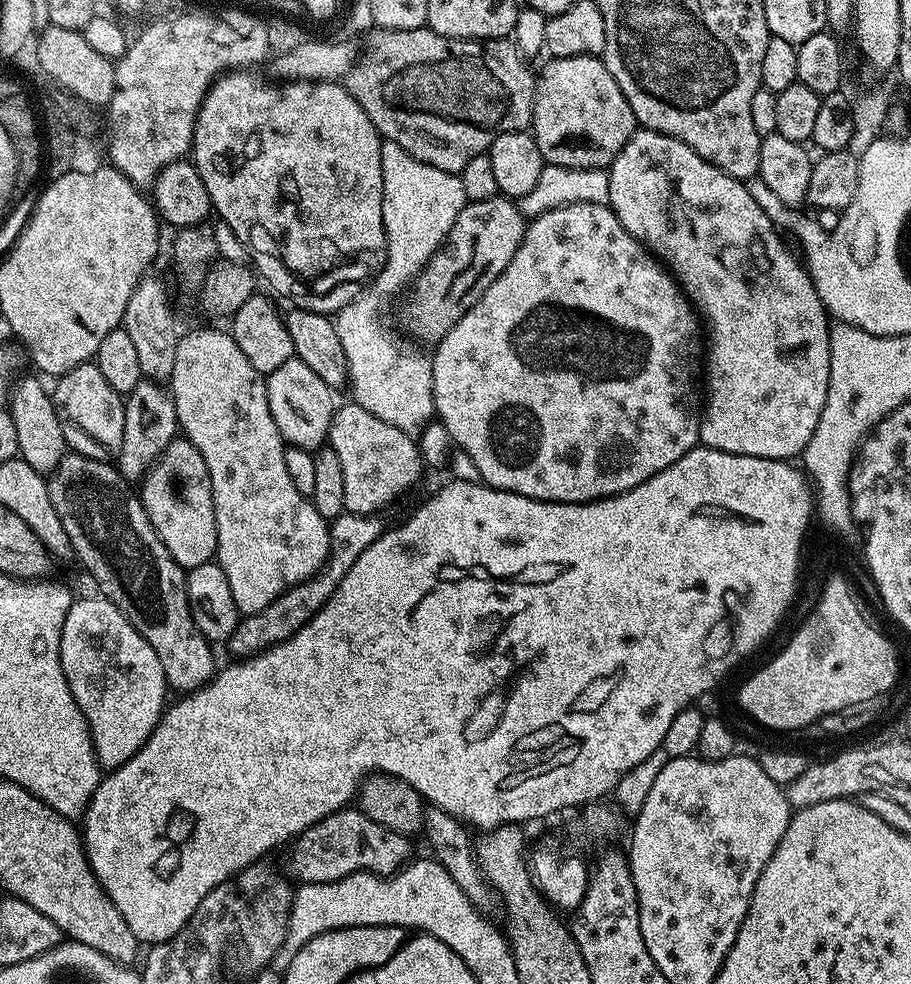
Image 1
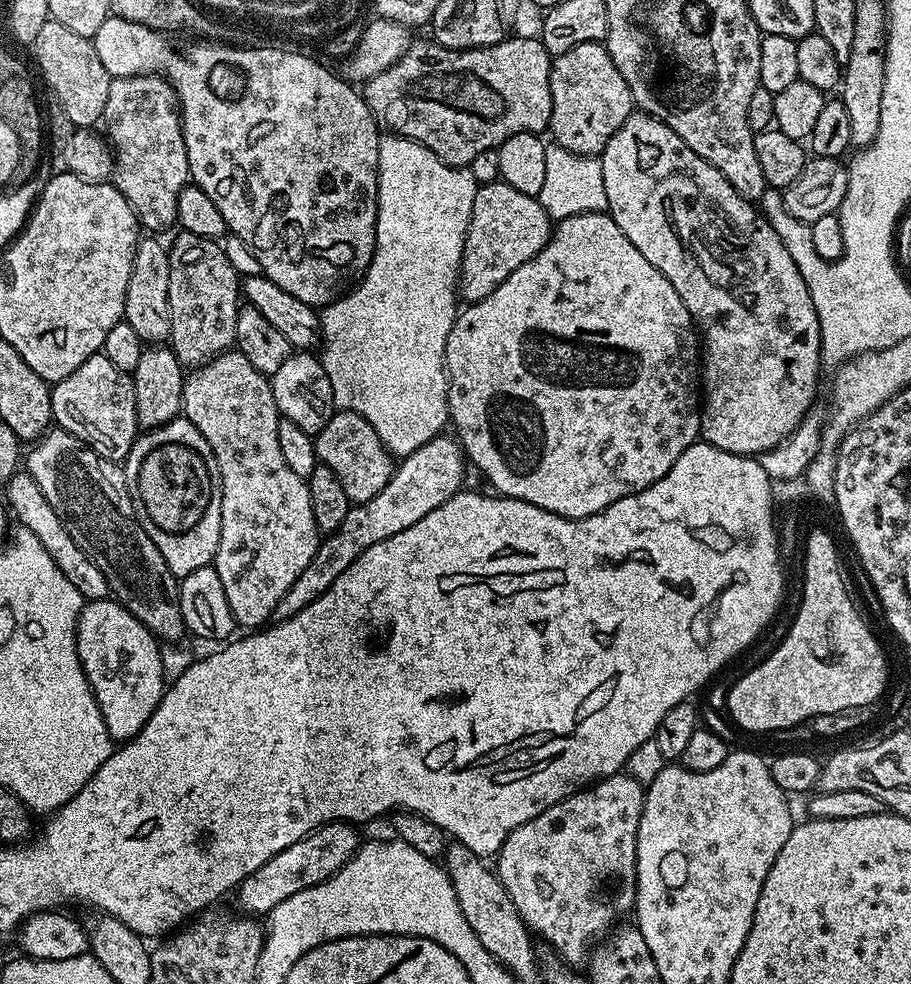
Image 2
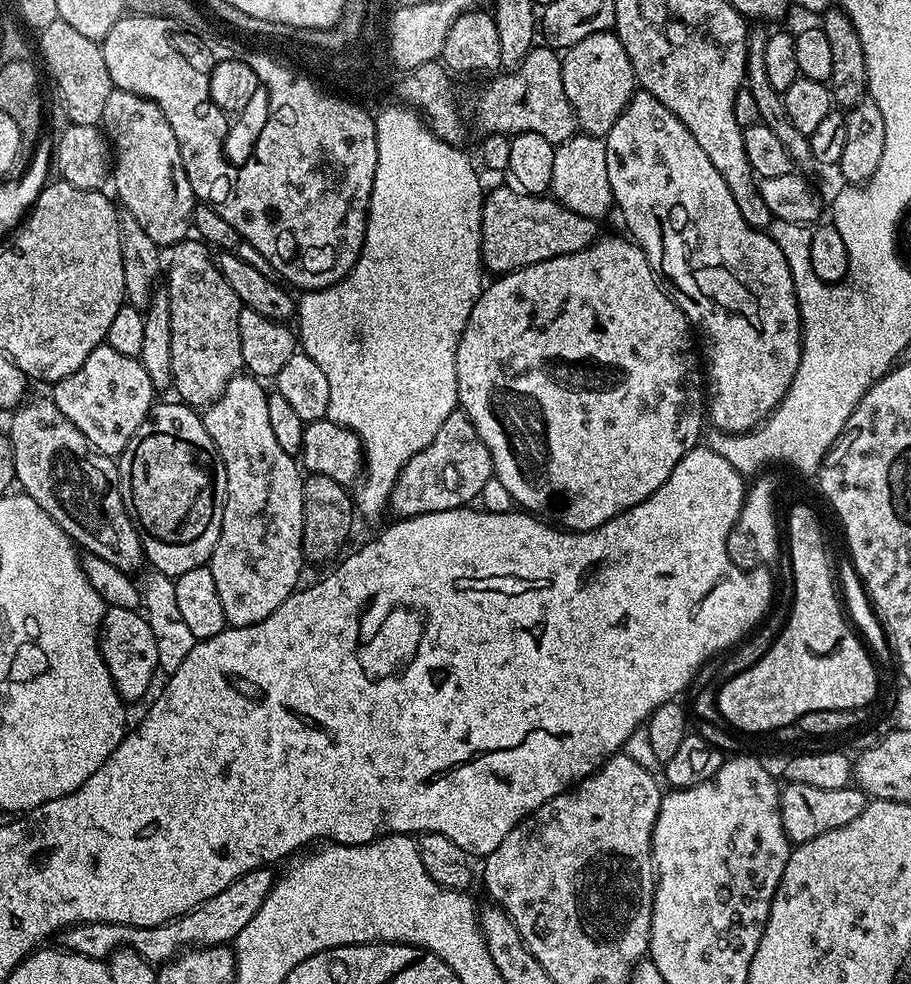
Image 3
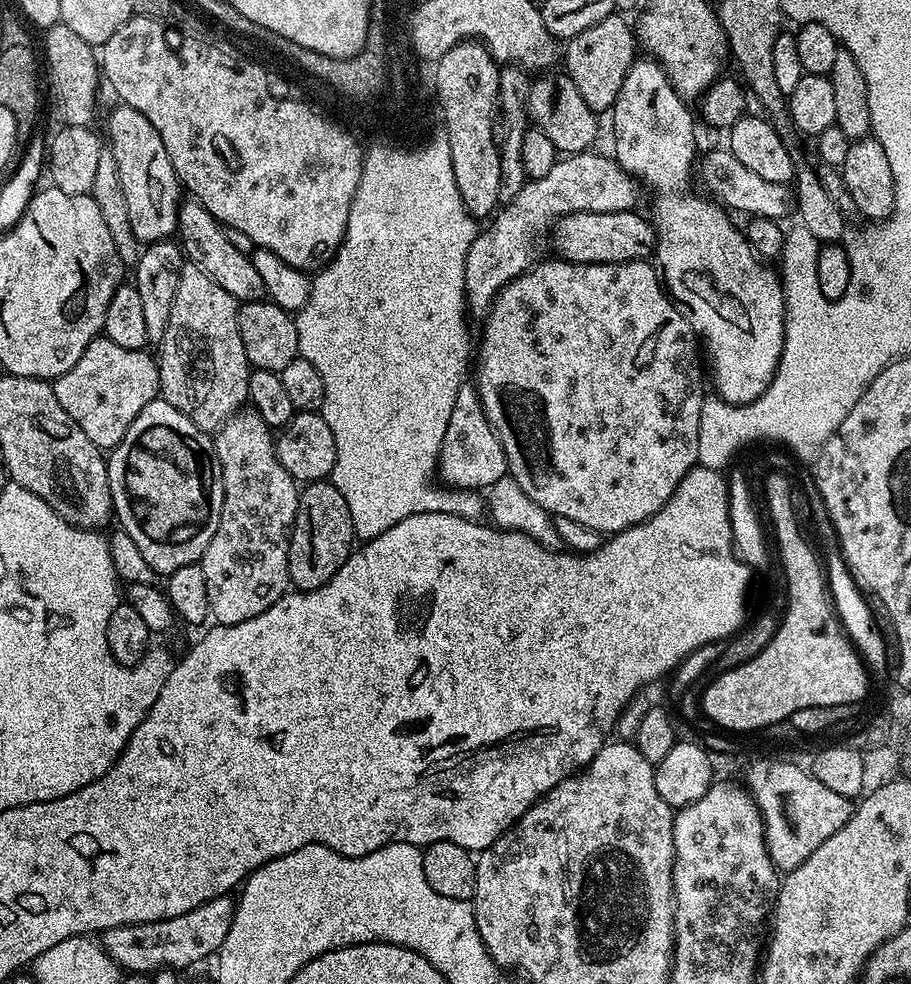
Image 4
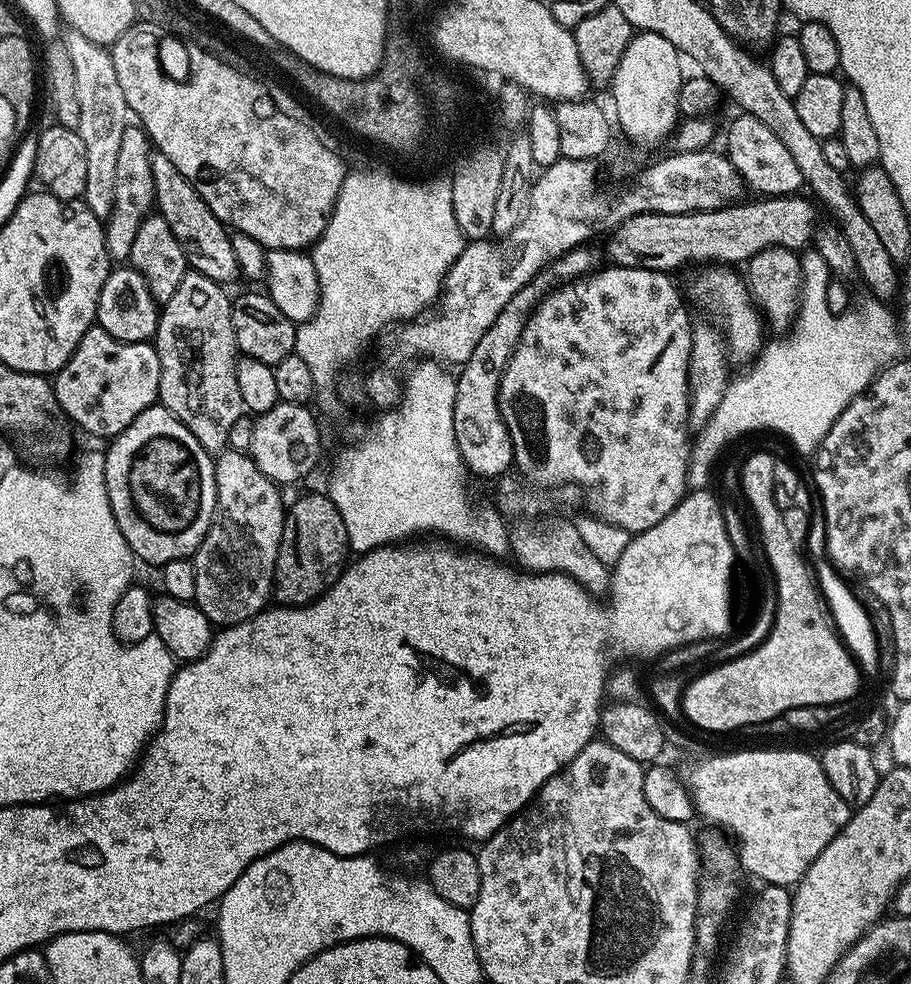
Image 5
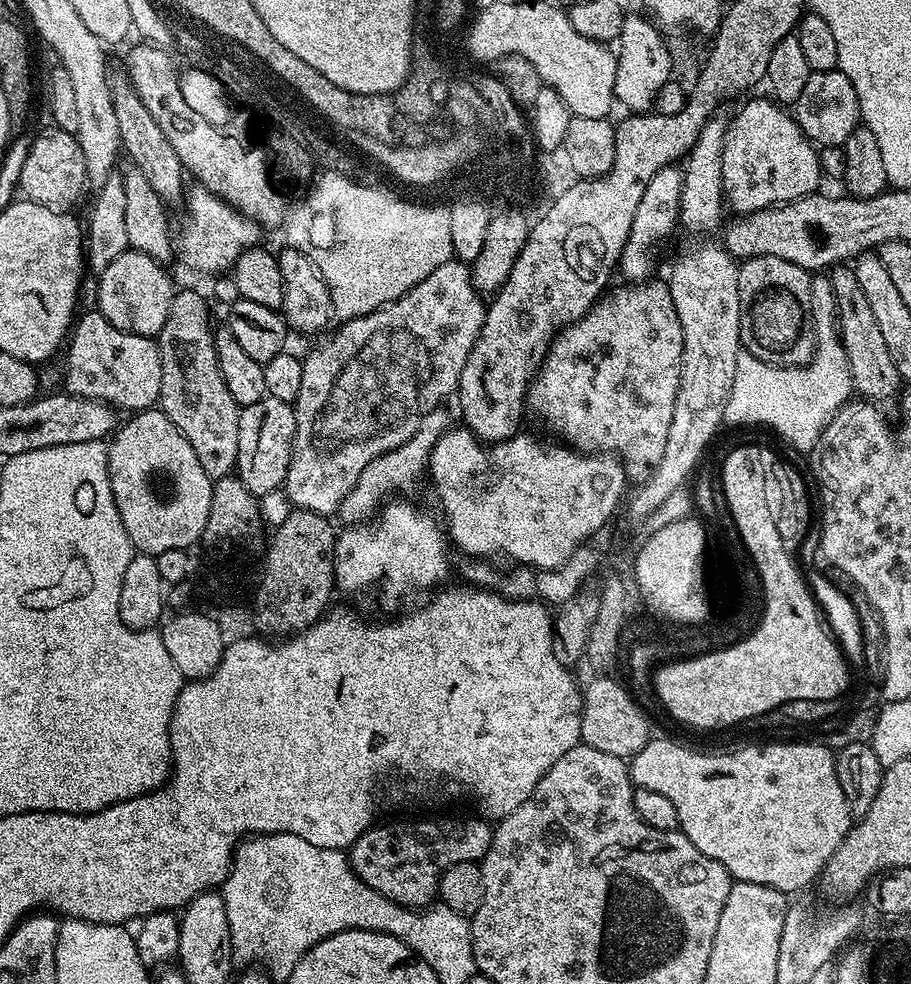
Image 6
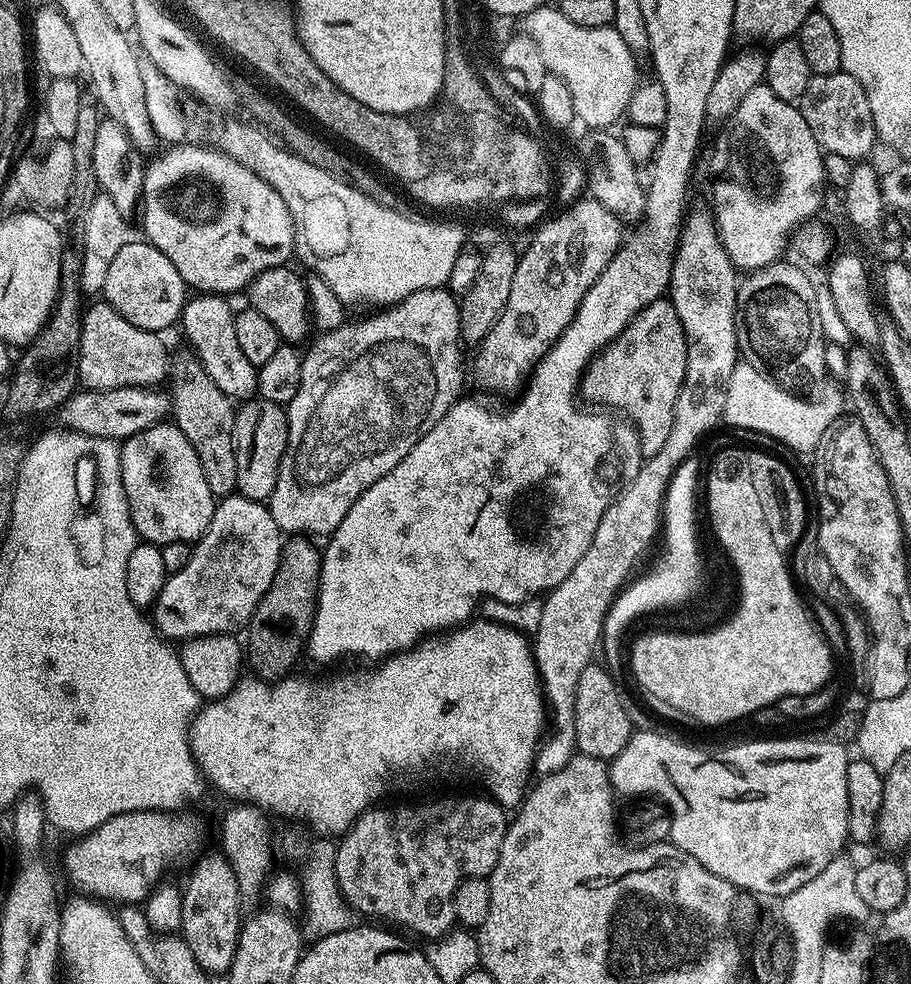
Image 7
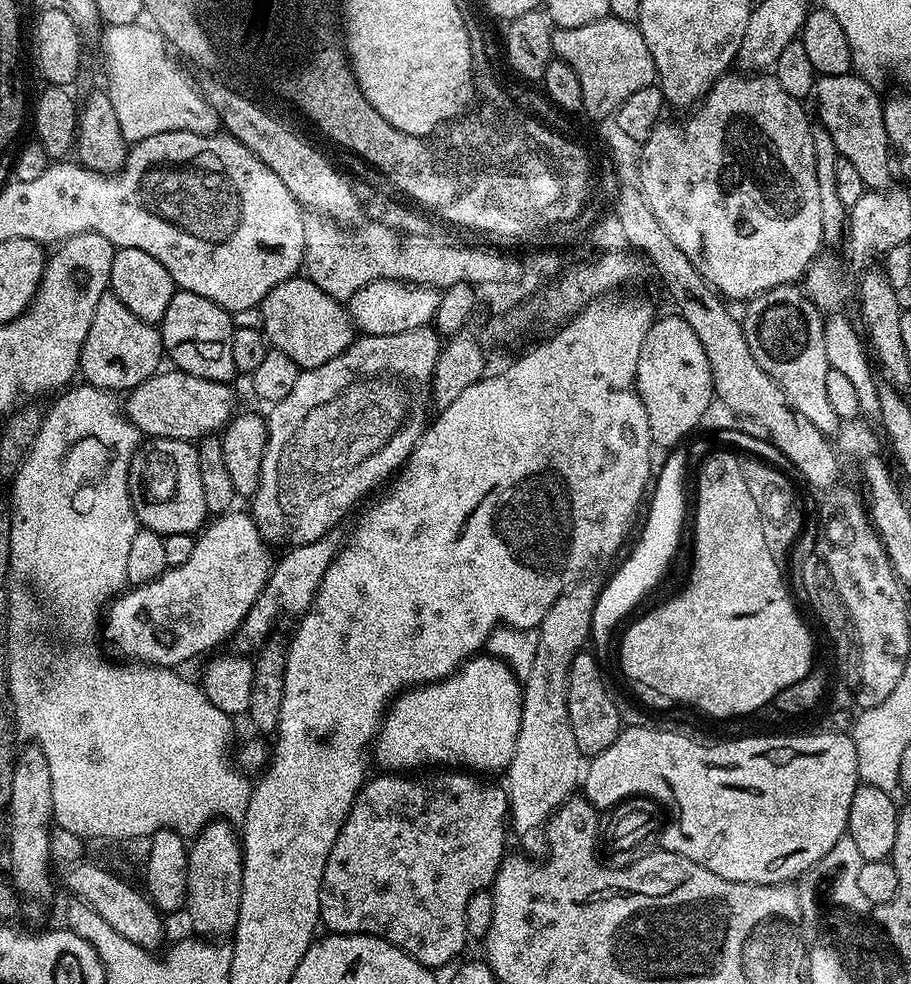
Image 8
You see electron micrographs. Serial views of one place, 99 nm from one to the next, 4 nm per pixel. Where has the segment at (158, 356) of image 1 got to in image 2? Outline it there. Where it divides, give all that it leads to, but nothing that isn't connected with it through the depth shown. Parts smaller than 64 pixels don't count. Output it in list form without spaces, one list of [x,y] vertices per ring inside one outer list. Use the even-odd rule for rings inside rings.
[[[142,238],[136,243],[134,266],[126,286],[123,323],[133,327],[138,338],[148,346],[160,346],[171,337],[170,330],[170,258],[160,238]]]

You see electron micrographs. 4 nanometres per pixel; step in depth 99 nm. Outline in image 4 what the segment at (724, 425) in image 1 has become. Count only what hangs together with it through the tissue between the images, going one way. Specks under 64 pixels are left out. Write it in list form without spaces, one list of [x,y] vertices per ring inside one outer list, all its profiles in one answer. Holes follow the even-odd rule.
[[[640,58],[632,63],[630,70],[626,74],[626,78],[622,82],[622,90],[618,90],[618,98],[614,102],[614,106],[610,110],[612,116],[612,132],[616,135],[616,152],[614,151],[614,159],[622,166],[622,170],[629,172],[637,181],[642,182],[648,188],[656,191],[656,201],[652,204],[652,212],[650,211],[650,219],[652,227],[656,229],[656,250],[654,253],[655,263],[658,265],[659,275],[662,277],[662,283],[671,299],[676,305],[676,309],[684,315],[686,322],[690,322],[690,326],[702,341],[703,351],[712,359],[712,380],[716,383],[715,395],[726,401],[728,404],[753,404],[759,396],[770,386],[770,382],[776,373],[778,362],[782,358],[782,346],[784,345],[784,286],[781,277],[776,277],[776,272],[772,268],[767,268],[765,261],[756,255],[755,247],[748,241],[747,235],[743,231],[736,229],[736,224],[731,220],[729,209],[723,204],[709,198],[707,195],[699,196],[696,192],[688,189],[688,183],[694,180],[694,165],[698,160],[698,151],[696,152],[696,124],[694,112],[688,108],[683,96],[674,90],[674,86],[670,82],[670,78],[664,73],[664,68],[657,64],[651,58]]]

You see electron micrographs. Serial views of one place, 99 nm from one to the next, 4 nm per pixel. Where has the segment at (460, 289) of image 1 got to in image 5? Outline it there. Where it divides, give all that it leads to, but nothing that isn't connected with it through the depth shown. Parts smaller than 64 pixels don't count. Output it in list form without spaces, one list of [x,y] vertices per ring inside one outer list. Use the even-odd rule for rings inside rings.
[[[793,194],[756,198],[753,204],[737,202],[709,212],[638,214],[607,237],[608,256],[612,259],[609,261],[617,268],[641,268],[672,274],[675,273],[675,268],[680,268],[691,260],[696,266],[705,262],[740,266],[754,254],[767,248],[801,250],[800,248],[807,244],[809,247],[813,243],[818,227],[817,205],[811,199],[803,200],[802,197],[803,195]]]

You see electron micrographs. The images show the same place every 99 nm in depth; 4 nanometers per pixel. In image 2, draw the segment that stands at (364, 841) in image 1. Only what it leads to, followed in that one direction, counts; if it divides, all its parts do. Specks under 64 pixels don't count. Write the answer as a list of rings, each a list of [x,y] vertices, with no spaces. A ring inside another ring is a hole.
[[[334,820],[331,824],[323,824],[315,828],[308,836],[303,836],[294,846],[286,846],[286,850],[278,850],[274,858],[262,862],[254,874],[250,874],[235,889],[234,897],[240,903],[241,913],[252,918],[264,918],[290,894],[298,894],[298,890],[306,890],[315,884],[321,884],[330,878],[344,863],[355,856],[362,843],[357,825],[343,820]]]

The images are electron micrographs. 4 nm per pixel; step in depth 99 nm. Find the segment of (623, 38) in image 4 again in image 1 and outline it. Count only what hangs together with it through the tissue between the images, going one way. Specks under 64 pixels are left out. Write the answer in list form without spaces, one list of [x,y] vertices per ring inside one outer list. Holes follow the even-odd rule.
[[[554,56],[545,61],[544,69],[538,72],[530,125],[545,165],[607,169],[638,131],[626,94],[618,90],[614,74],[606,70],[600,56]]]

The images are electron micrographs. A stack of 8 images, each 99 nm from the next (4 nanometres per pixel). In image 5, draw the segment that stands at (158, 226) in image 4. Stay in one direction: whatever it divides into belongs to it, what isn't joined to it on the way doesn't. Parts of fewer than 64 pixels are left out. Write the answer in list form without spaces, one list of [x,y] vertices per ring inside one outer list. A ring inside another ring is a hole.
[[[130,126],[126,130],[126,134],[122,134],[122,146],[118,153],[115,177],[116,185],[114,185],[114,206],[104,230],[108,255],[112,257],[113,261],[127,261],[130,246],[134,246],[134,238],[138,238],[138,226],[142,226],[142,222],[153,211],[156,202],[152,170],[153,152],[152,142],[143,128]]]

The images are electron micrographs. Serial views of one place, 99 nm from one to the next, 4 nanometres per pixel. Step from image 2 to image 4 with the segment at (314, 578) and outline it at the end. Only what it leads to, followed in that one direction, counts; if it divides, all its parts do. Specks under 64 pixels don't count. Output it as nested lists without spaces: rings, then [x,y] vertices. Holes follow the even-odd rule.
[[[466,382],[458,390],[446,438],[442,438],[442,450],[438,461],[439,479],[449,488],[487,490],[491,484],[498,482],[498,478],[506,475],[508,475],[508,459],[502,450],[502,442],[486,418],[475,383]]]

